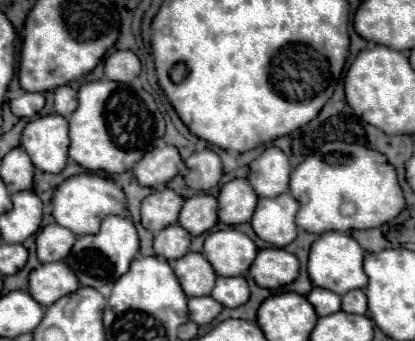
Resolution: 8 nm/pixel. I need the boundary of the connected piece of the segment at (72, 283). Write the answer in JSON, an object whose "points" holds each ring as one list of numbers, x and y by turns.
{"points":[[63,262,41,264,29,274,29,292,43,306,51,306,59,296,71,294,75,288,79,288,79,282]]}

